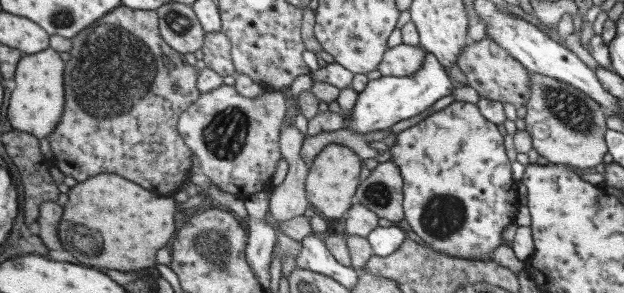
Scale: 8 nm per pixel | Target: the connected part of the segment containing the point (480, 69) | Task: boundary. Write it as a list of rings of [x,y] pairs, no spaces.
[[[468,42],[463,52],[457,56],[457,67],[464,74],[466,84],[477,91],[480,98],[509,102],[514,107],[519,107],[528,101],[530,86],[528,83],[528,70],[513,60],[503,48],[495,42]]]

